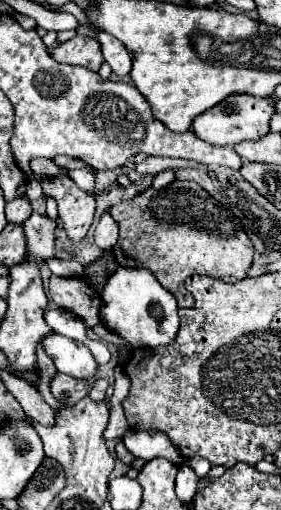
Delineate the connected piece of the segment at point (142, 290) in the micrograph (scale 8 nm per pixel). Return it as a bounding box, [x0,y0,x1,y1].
[100,268,180,348]

